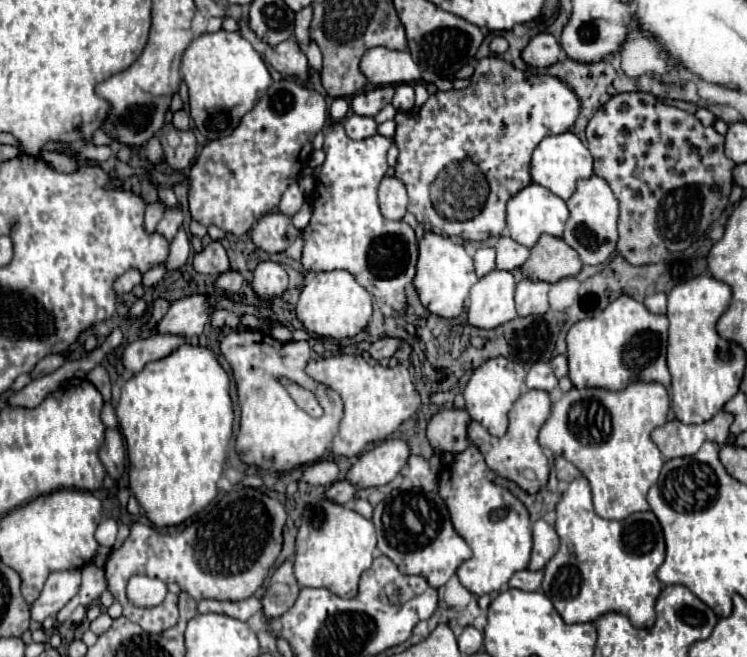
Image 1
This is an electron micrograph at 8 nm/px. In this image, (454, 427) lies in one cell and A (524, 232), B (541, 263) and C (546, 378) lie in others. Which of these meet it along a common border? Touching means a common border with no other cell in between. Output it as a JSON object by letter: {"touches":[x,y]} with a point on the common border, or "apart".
{"A":"apart","B":"apart","C":"apart"}

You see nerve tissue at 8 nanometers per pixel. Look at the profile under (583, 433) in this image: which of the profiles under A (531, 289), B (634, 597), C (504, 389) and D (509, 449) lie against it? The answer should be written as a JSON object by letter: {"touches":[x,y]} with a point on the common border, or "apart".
{"A":"apart","B":{"touches":[600,515]},"C":"apart","D":{"touches":[541,427]}}

